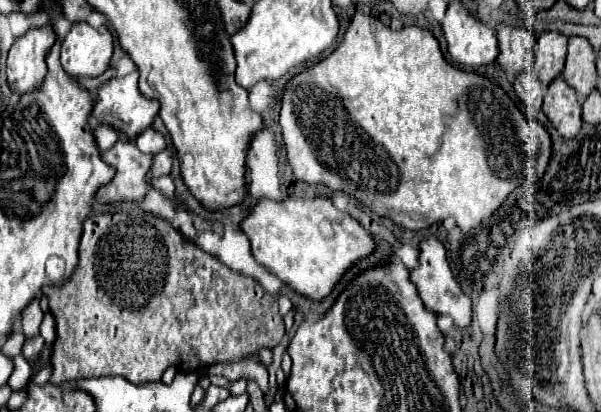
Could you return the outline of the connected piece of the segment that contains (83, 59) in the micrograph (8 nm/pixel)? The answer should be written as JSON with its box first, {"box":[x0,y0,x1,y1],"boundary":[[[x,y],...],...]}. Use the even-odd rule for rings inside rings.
{"box":[60,23,114,77],"boundary":[[[74,23],[62,39],[60,63],[64,71],[76,77],[98,77],[108,69],[114,49],[114,37],[106,25],[94,29],[88,23]]]}

